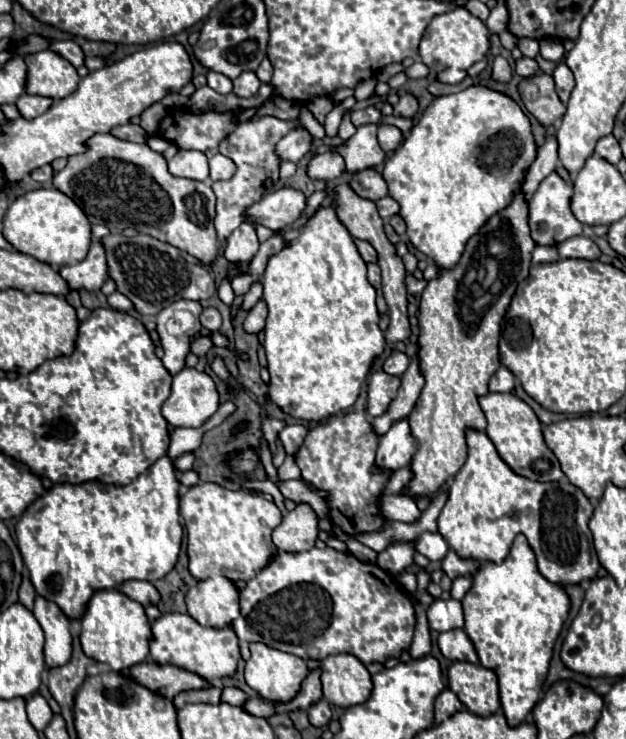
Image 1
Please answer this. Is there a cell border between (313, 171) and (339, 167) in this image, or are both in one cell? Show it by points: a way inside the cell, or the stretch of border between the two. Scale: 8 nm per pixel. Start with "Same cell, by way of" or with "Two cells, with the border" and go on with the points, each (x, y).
Same cell, by way of (326, 173)

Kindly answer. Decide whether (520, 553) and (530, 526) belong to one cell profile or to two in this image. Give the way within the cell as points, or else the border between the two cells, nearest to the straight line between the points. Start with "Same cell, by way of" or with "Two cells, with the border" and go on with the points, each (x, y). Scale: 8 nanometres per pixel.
Two cells, with the border (495, 563), (500, 564), (506, 559), (510, 554), (514, 539), (519, 534), (522, 534), (525, 535), (533, 554), (536, 556), (536, 563), (540, 573)

